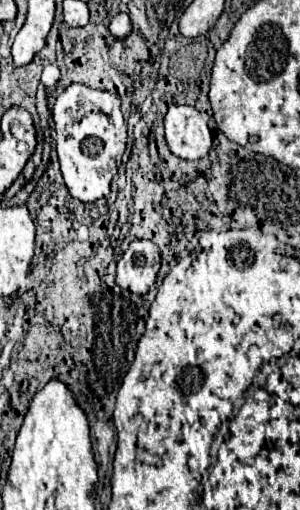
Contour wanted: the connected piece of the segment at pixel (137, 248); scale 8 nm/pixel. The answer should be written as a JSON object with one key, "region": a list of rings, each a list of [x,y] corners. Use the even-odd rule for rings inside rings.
{"region":[[[132,241],[118,261],[116,281],[120,287],[146,295],[160,271],[160,249],[152,241]]]}

